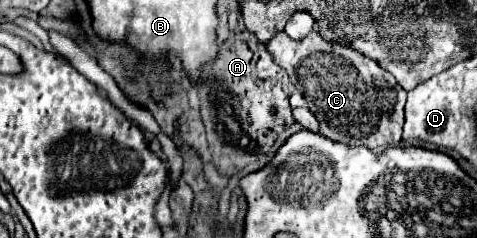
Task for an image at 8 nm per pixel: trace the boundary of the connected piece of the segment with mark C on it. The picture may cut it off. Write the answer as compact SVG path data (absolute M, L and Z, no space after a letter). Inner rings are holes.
M317 27L303 39L291 39L285 31L277 31L265 47L273 61L289 73L291 83L301 91L309 111L317 117L323 135L347 145L365 145L369 149L401 143L407 91L391 73L381 69L379 63L363 57L351 47L325 41ZM363 97L367 97L367 103L363 103Z

